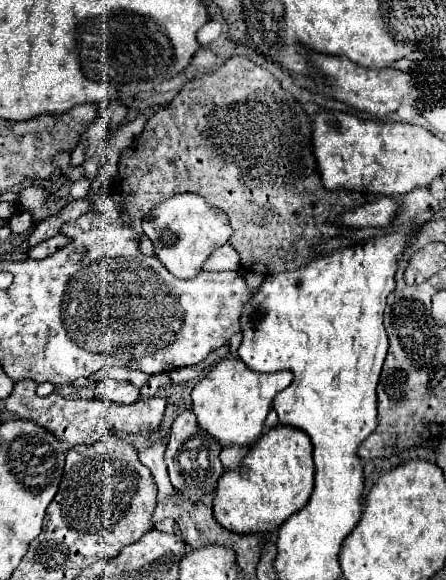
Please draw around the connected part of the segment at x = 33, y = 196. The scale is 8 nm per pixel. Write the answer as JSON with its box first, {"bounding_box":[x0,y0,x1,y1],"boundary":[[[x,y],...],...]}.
{"bounding_box":[17,187,65,221],"boundary":[[[41,187],[25,189],[19,193],[19,199],[17,199],[17,205],[21,209],[31,209],[31,213],[37,221],[43,221],[43,219],[49,219],[51,215],[57,215],[63,203],[65,203],[63,199],[55,199],[53,195],[49,195]]]}

